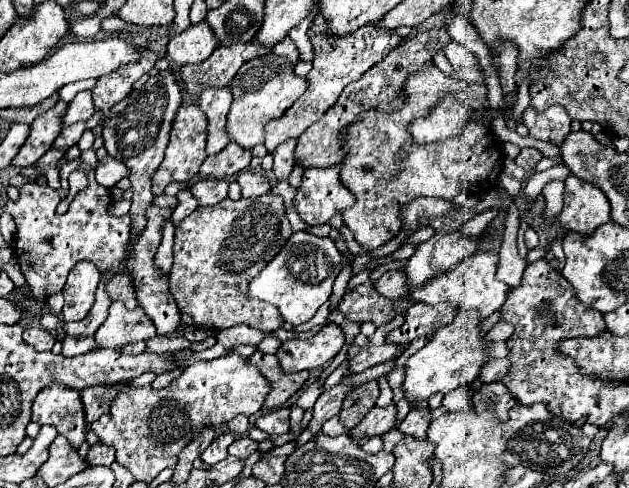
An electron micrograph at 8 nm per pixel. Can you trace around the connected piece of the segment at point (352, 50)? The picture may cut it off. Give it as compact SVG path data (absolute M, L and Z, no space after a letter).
M316 16L310 30L308 30L308 38L312 42L314 48L314 68L310 70L308 78L308 90L302 94L302 98L278 120L272 120L266 126L266 148L268 152L274 152L274 148L282 142L286 142L288 138L300 138L300 134L318 118L324 116L324 110L332 108L340 96L340 92L344 90L346 84L358 80L360 76L364 76L364 72L368 72L374 64L382 62L394 48L398 48L404 38L400 38L396 34L396 30L388 30L388 28L378 28L376 22L364 26L362 30L356 30L354 34L348 36L332 36L328 34L328 22L322 16Z

